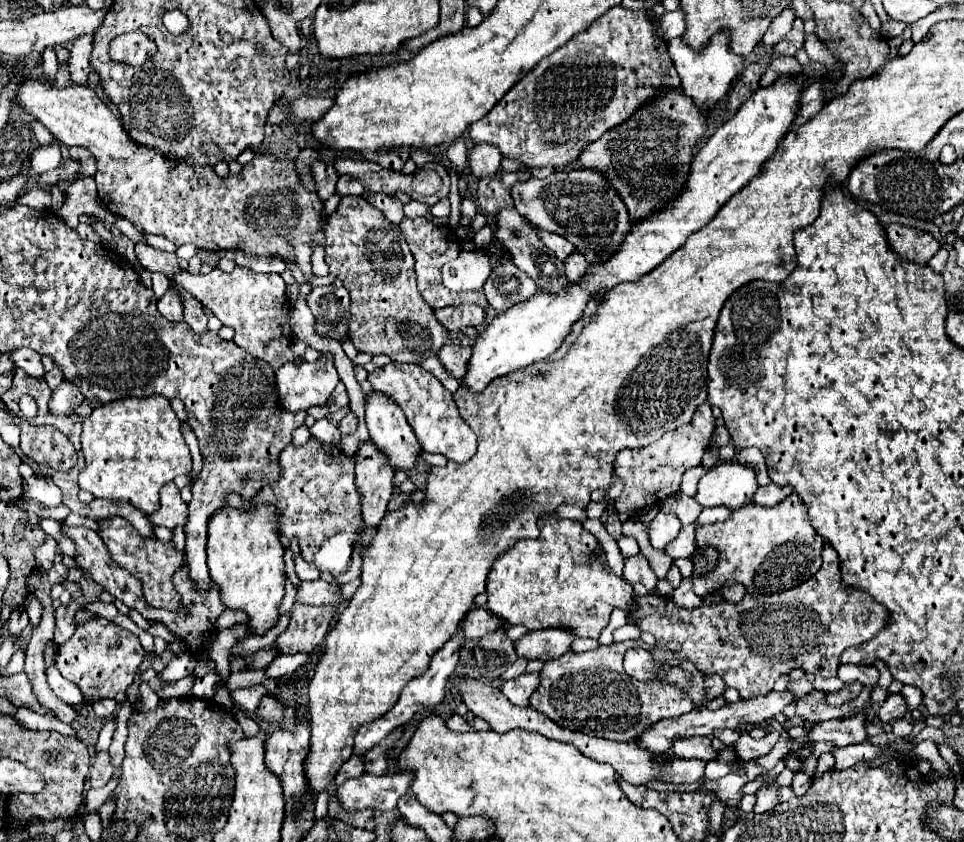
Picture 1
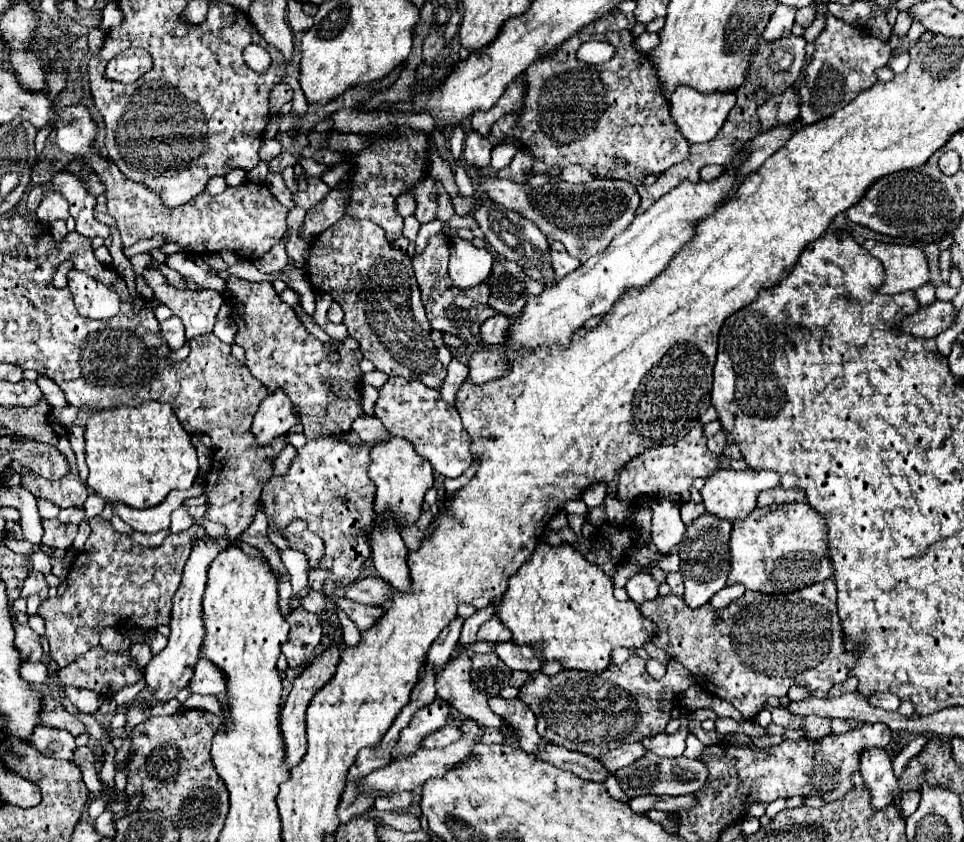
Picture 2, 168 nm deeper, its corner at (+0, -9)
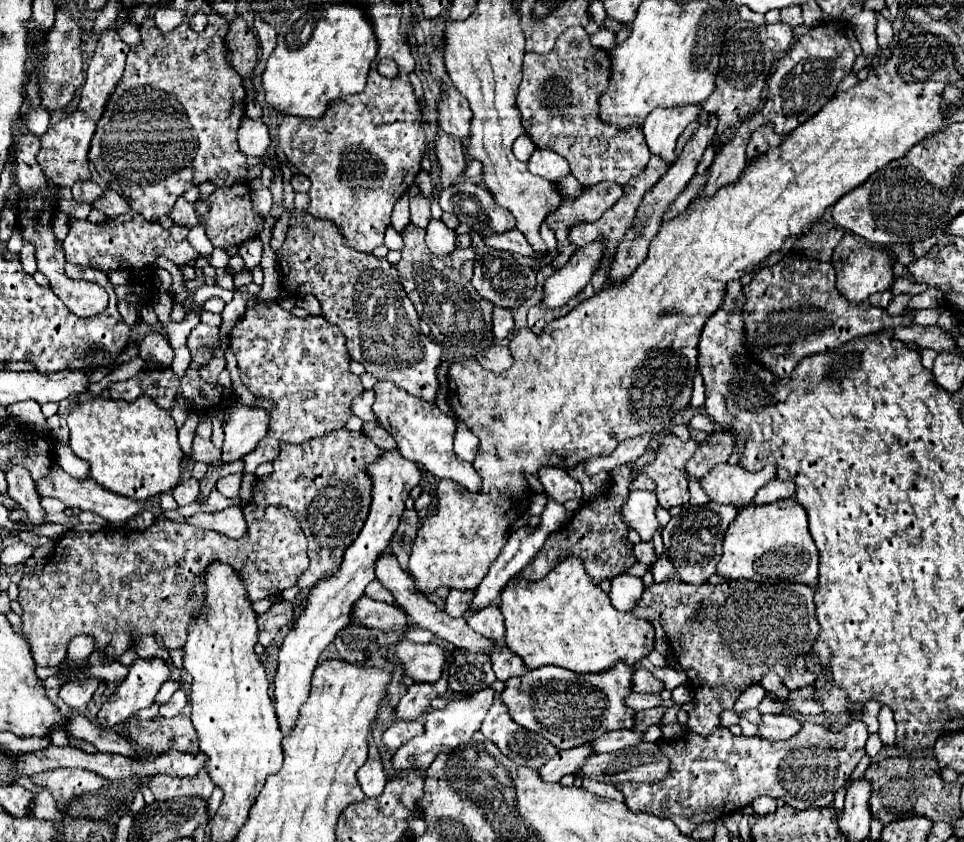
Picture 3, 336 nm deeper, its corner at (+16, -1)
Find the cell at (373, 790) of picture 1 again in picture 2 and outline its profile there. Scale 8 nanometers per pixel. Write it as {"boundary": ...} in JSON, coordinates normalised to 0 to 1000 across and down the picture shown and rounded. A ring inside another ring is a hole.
{"boundary":[[[481,855],[479,862],[477,862],[477,879],[473,879],[471,884],[463,886],[463,888],[450,888],[450,891],[442,891],[442,888],[434,888],[432,893],[427,893],[427,898],[419,900],[419,903],[411,903],[411,905],[405,905],[402,910],[394,912],[394,914],[388,914],[386,919],[382,919],[376,929],[373,929],[373,936],[376,938],[392,938],[392,941],[417,941],[417,938],[432,938],[436,936],[444,924],[456,924],[461,922],[461,917],[465,917],[465,912],[471,912],[475,905],[483,903],[490,893],[490,886],[496,884],[500,879],[500,872],[502,872],[502,862],[492,857],[492,855]]]}

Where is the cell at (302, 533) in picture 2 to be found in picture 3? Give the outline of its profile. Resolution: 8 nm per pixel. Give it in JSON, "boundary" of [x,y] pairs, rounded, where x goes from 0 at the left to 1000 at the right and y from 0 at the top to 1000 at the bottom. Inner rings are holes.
{"boundary":[[[259,599],[259,601],[253,603],[253,613],[255,613],[255,620],[257,620],[257,637],[253,637],[251,641],[241,641],[241,639],[237,639],[237,637],[232,637],[232,634],[226,634],[226,632],[222,632],[222,629],[210,629],[210,627],[203,627],[203,625],[199,625],[199,622],[195,622],[195,620],[191,620],[191,622],[178,620],[178,618],[174,618],[170,610],[162,613],[160,622],[158,622],[156,627],[151,627],[151,629],[145,629],[145,632],[137,632],[137,629],[131,629],[131,627],[120,627],[120,629],[118,629],[118,627],[110,627],[110,629],[102,629],[102,632],[79,632],[79,629],[66,632],[66,634],[58,641],[56,656],[54,656],[54,660],[50,663],[50,667],[46,670],[44,682],[41,682],[41,684],[31,684],[31,682],[27,682],[27,684],[21,689],[21,694],[19,694],[19,701],[21,701],[19,715],[21,715],[21,720],[23,720],[23,739],[25,739],[23,748],[25,748],[25,753],[27,753],[29,760],[31,760],[31,770],[33,770],[35,786],[37,786],[39,791],[60,791],[60,789],[66,784],[66,779],[68,779],[68,767],[73,765],[73,760],[79,758],[79,755],[83,755],[83,753],[93,753],[93,755],[98,755],[98,758],[100,758],[100,772],[108,774],[108,777],[110,777],[112,781],[116,781],[116,784],[118,784],[122,777],[127,777],[129,772],[133,772],[133,770],[137,767],[137,762],[143,760],[145,755],[160,753],[160,751],[170,758],[172,770],[176,770],[176,772],[189,770],[189,767],[191,767],[191,760],[193,760],[193,741],[195,741],[195,736],[199,734],[199,729],[210,720],[210,710],[212,710],[212,705],[210,705],[210,703],[212,703],[212,684],[210,684],[210,679],[214,677],[216,667],[220,667],[220,665],[234,667],[234,670],[239,670],[241,675],[245,675],[245,677],[249,679],[249,684],[253,686],[255,698],[257,698],[257,710],[259,710],[261,715],[272,713],[272,710],[278,710],[278,708],[288,708],[293,701],[305,696],[307,689],[309,689],[309,684],[320,675],[320,658],[317,658],[317,644],[320,644],[320,641],[317,641],[317,637],[315,637],[315,632],[313,632],[309,618],[305,615],[305,610],[303,610],[299,603],[293,603],[293,601],[276,601],[276,603],[270,603],[270,601],[261,601],[261,599]]]}

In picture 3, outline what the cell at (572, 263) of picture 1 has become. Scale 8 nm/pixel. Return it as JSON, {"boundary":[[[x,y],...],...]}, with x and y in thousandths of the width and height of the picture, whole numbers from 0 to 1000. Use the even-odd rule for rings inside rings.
{"boundary":[[[529,273],[525,278],[515,278],[510,283],[502,283],[502,287],[515,297],[527,297],[527,299],[535,299],[535,302],[541,302],[541,304],[548,304],[548,306],[556,306],[556,309],[562,309],[566,302],[558,302],[552,297],[552,292],[548,290],[546,280],[539,280],[537,273]]]}

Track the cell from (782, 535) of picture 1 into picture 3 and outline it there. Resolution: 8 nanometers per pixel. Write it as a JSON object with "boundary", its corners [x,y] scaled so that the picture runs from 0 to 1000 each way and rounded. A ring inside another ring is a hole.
{"boundary":[[[824,591],[770,603],[751,634],[751,656],[743,679],[755,689],[774,686],[782,691],[830,691],[846,696],[849,653],[838,632],[834,603]]]}

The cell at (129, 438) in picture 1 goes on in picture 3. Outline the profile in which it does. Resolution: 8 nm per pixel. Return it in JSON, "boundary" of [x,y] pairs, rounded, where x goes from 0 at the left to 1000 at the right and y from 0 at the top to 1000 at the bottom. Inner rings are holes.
{"boundary":[[[156,470],[139,477],[114,473],[81,477],[71,492],[71,508],[75,537],[93,551],[91,565],[114,584],[151,594],[185,575],[189,546],[185,511],[176,487],[166,485]]]}

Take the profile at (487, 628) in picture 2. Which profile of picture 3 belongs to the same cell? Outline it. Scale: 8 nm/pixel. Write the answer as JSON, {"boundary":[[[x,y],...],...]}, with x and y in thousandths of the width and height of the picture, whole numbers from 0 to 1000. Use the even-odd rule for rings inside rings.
{"boundary":[[[510,717],[510,722],[502,722],[502,727],[492,727],[485,734],[485,743],[508,760],[523,760],[523,734],[515,717]]]}

